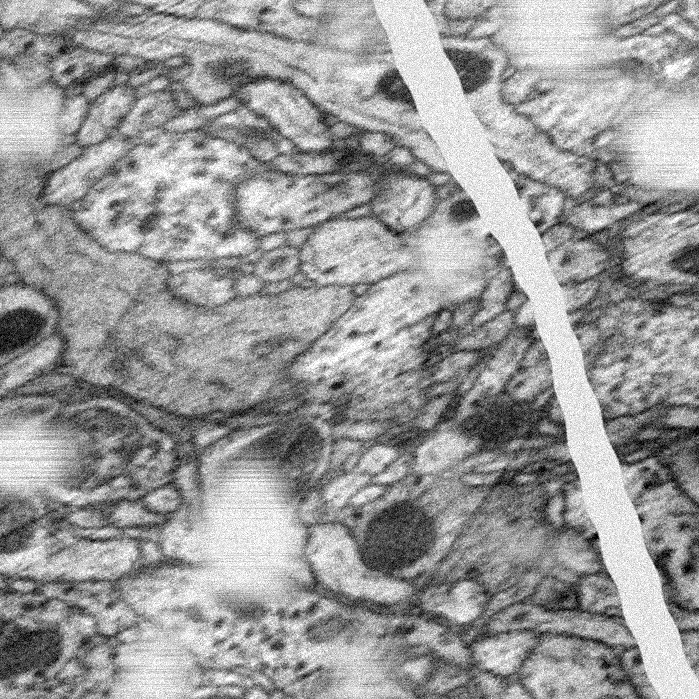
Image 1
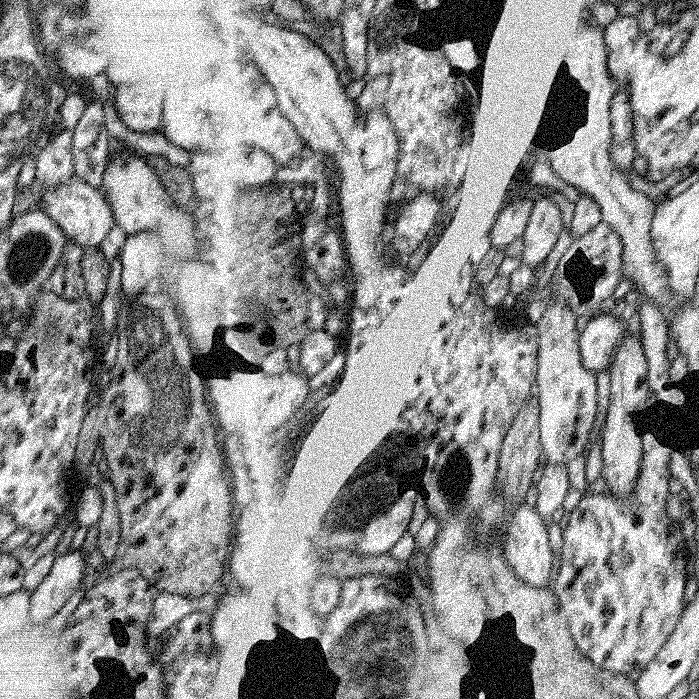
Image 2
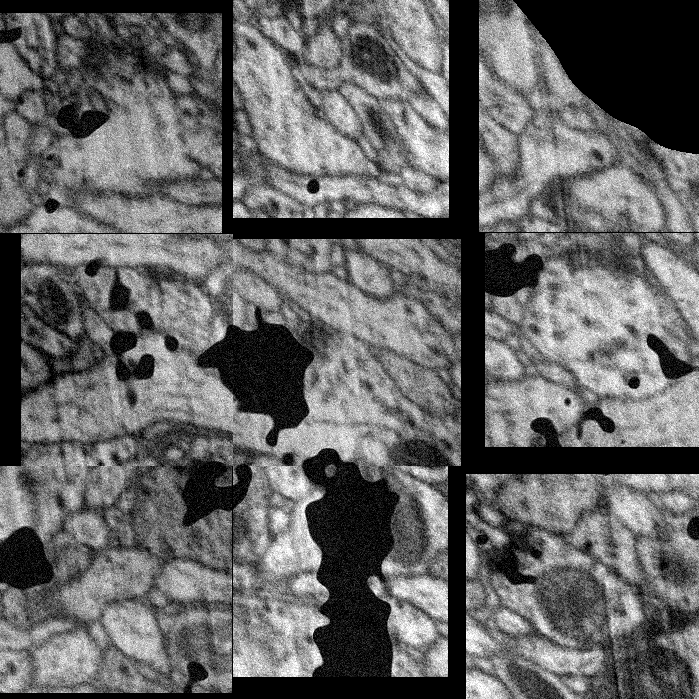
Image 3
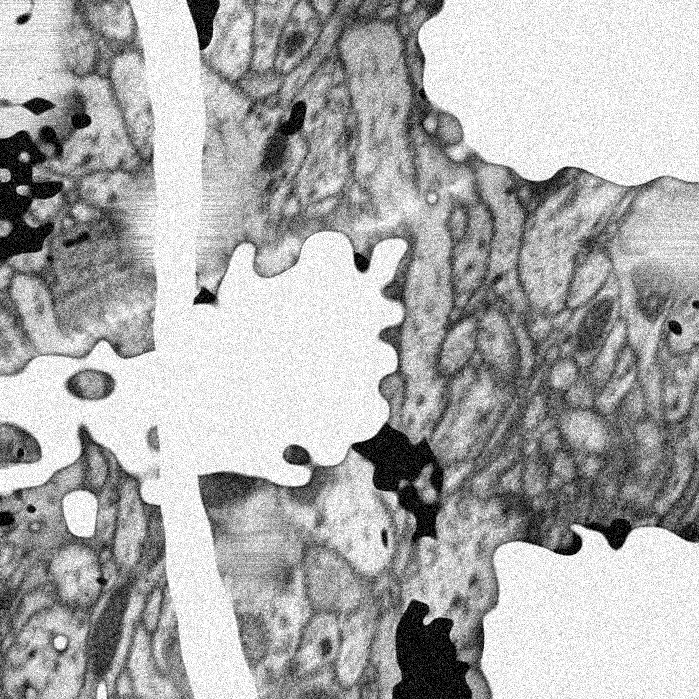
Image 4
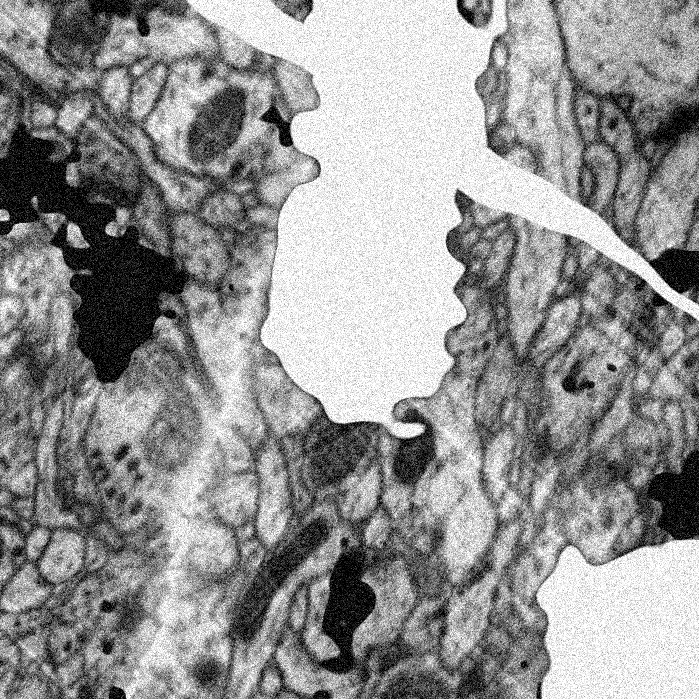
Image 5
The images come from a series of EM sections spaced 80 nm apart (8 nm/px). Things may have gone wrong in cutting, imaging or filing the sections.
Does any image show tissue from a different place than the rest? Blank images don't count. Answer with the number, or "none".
none

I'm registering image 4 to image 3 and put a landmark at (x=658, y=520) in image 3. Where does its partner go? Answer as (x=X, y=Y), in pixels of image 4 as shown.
(x=346, y=693)

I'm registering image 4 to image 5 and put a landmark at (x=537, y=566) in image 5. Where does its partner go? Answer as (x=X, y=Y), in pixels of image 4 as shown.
(x=422, y=585)

